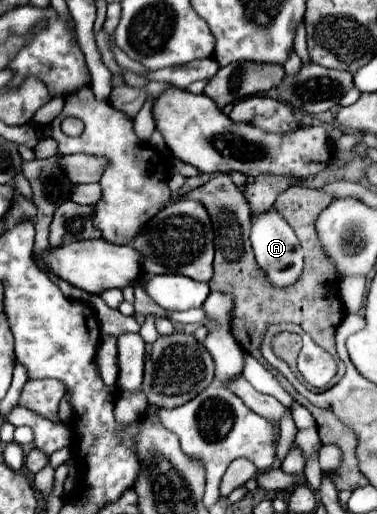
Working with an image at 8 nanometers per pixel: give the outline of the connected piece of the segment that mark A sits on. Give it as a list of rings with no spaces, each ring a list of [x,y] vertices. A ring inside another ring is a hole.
[[[276,209],[252,215],[250,241],[252,241],[252,249],[256,253],[258,265],[268,273],[272,283],[276,283],[278,287],[284,287],[284,285],[292,285],[292,281],[296,281],[296,277],[300,277],[300,273],[302,273],[300,241],[294,235],[292,227],[286,223],[286,219]]]

